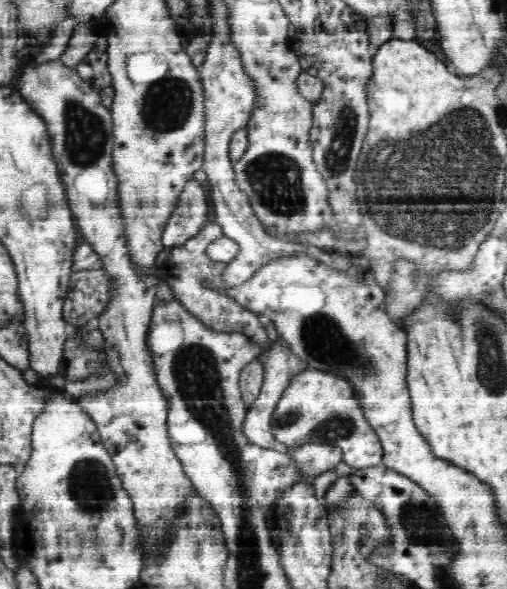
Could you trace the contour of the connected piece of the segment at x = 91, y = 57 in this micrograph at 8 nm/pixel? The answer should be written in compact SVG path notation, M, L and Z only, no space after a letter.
M94 47L93 50L82 59L76 71L80 74L81 79L84 79L84 81L88 82L93 88L110 87L113 79L109 72L108 63L108 50L100 51L100 49Z

